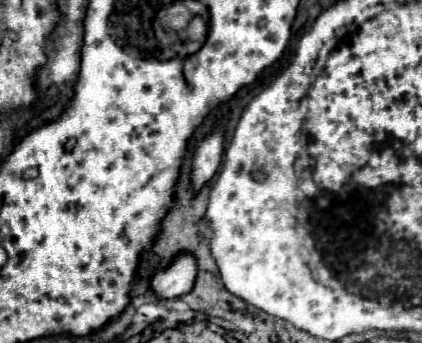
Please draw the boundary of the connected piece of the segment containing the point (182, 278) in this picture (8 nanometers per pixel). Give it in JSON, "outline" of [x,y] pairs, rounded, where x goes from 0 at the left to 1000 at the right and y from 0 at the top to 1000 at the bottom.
{"outline":[[[419,738],[405,767],[377,784],[353,825],[372,872],[419,872],[453,854],[467,813],[467,761],[457,738]]]}

